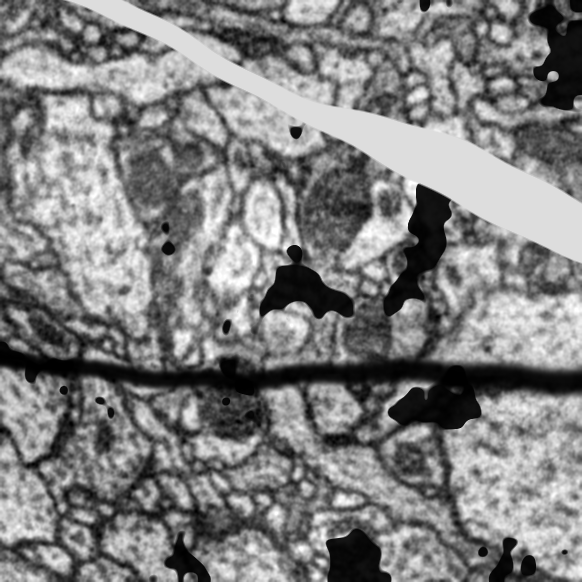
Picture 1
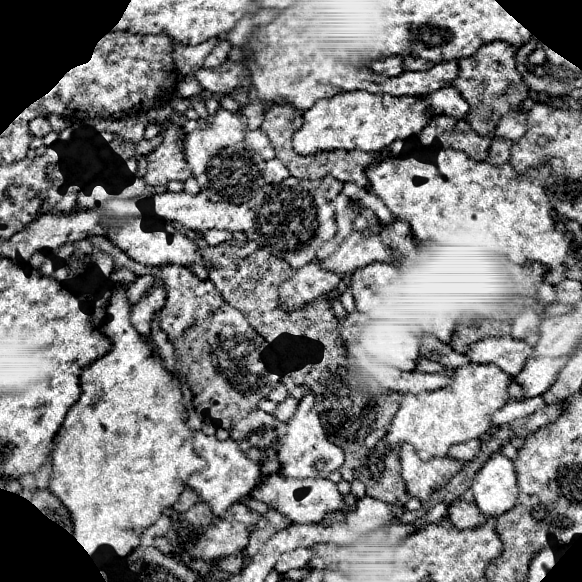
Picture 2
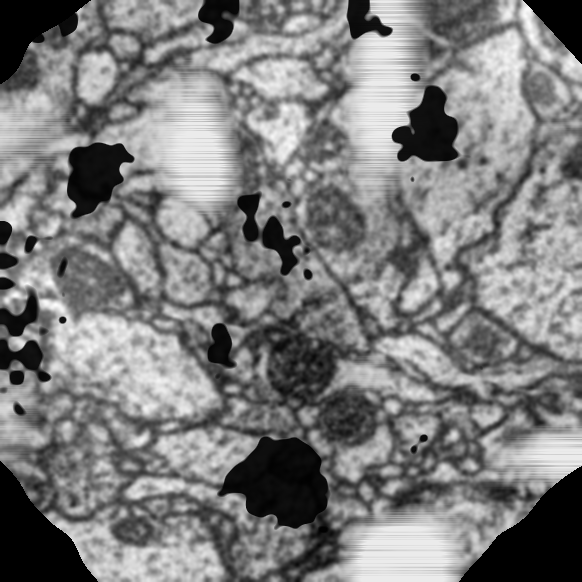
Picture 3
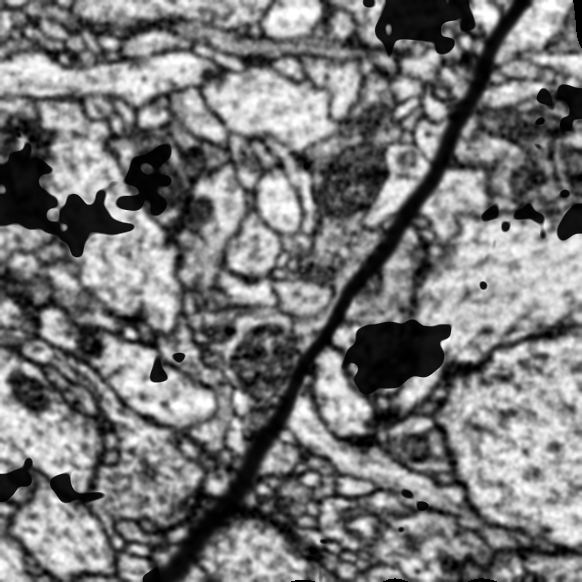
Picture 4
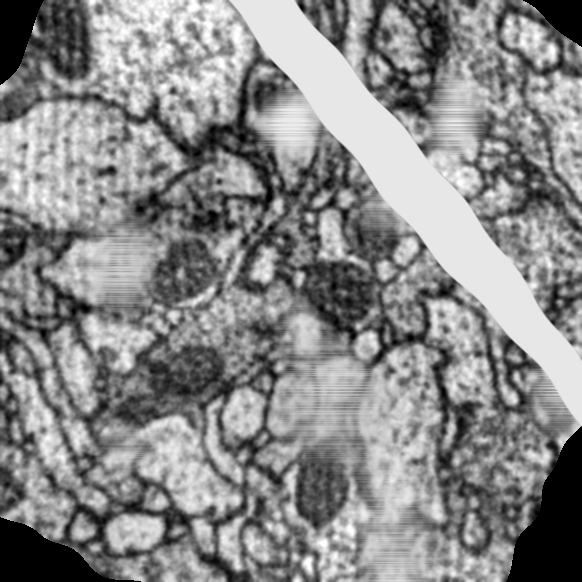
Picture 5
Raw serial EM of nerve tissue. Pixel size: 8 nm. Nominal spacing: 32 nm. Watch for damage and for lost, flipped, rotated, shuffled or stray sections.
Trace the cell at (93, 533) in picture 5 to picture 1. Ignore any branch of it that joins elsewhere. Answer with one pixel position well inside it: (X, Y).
(358, 19)

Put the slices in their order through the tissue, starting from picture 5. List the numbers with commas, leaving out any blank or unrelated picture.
5, 3, 2, 4, 1

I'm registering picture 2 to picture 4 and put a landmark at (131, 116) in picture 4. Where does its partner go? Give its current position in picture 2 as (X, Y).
(540, 307)

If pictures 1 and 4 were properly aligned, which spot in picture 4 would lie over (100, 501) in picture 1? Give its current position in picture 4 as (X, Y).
(156, 535)

